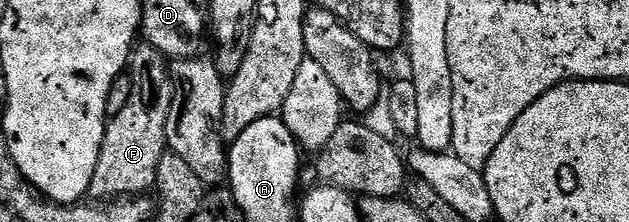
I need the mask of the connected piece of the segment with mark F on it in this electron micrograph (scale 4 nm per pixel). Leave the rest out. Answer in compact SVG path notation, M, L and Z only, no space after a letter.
M137 44L130 58L130 76L133 83L130 99L126 107L105 124L98 167L94 167L90 193L100 203L147 194L156 184L158 165L168 149L166 123L176 97L169 58L150 44Z

